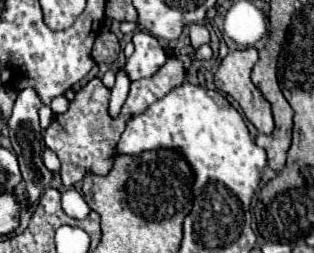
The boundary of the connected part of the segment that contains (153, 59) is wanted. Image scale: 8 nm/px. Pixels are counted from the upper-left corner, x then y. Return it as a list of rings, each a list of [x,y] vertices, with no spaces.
[[[139,31],[133,37],[133,45],[135,45],[133,55],[125,59],[125,71],[131,81],[155,75],[169,57],[165,49],[159,45],[159,41],[145,31]]]

